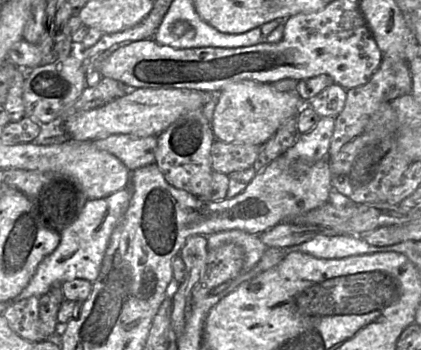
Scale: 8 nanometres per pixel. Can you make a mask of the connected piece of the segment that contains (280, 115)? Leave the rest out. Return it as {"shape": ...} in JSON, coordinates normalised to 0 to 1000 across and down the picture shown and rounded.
{"shape":[[[608,231],[558,234],[542,240],[515,266],[515,291],[499,357],[513,400],[534,409],[625,414],[656,380],[679,340],[705,329],[724,297],[703,263],[665,263],[641,237]]]}

